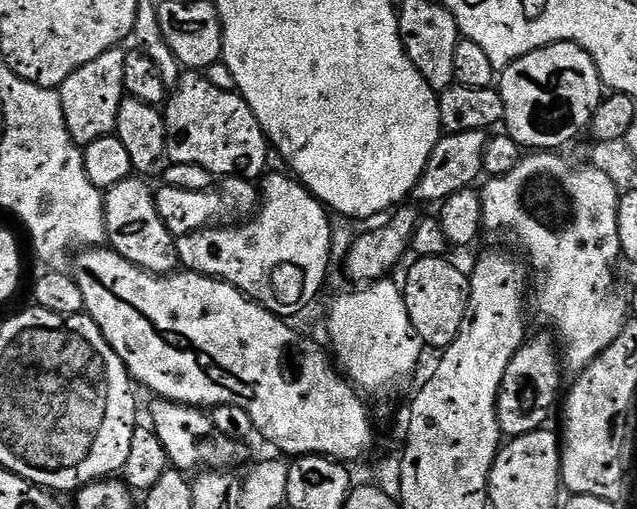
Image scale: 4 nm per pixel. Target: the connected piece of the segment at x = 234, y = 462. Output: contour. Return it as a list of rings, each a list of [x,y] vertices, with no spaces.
[[[151,400],[150,417],[152,428],[157,433],[164,451],[168,451],[173,468],[183,471],[234,471],[237,465],[246,461],[247,446],[241,441],[220,435],[209,416],[201,408],[193,405],[177,405],[175,401]]]

